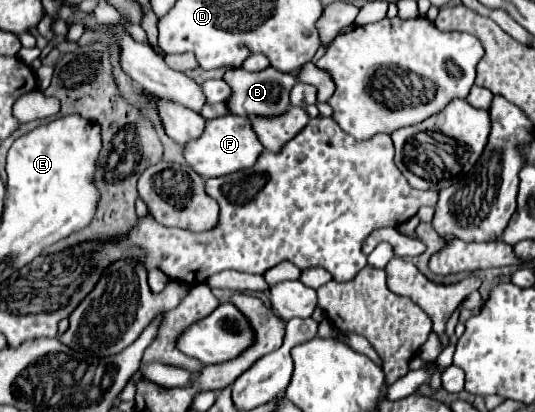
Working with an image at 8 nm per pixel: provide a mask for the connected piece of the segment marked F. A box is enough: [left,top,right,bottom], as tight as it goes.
[184,114,264,178]

